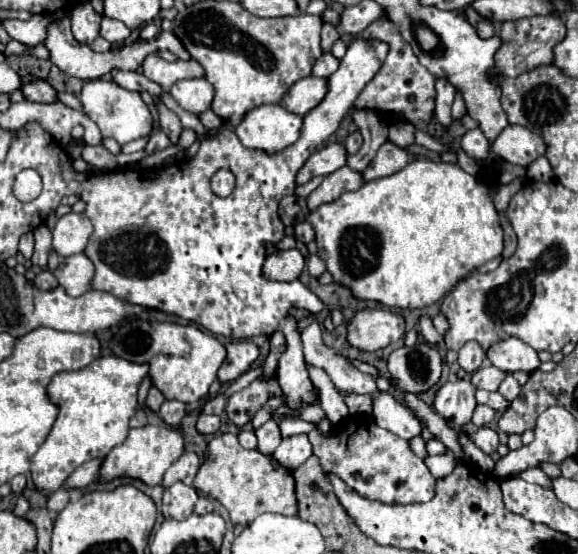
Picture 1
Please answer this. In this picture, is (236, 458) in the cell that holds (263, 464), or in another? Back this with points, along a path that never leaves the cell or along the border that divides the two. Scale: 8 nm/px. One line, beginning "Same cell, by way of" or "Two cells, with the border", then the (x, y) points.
Same cell, by way of (250, 467)

